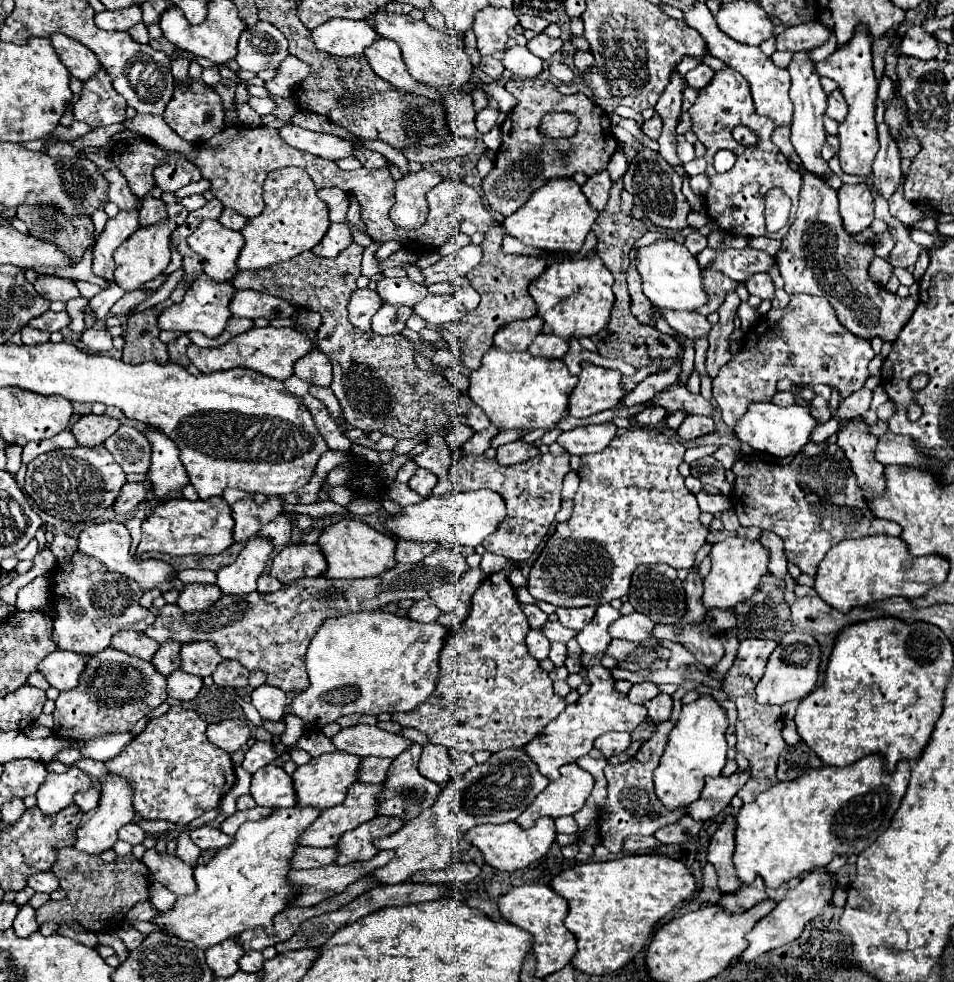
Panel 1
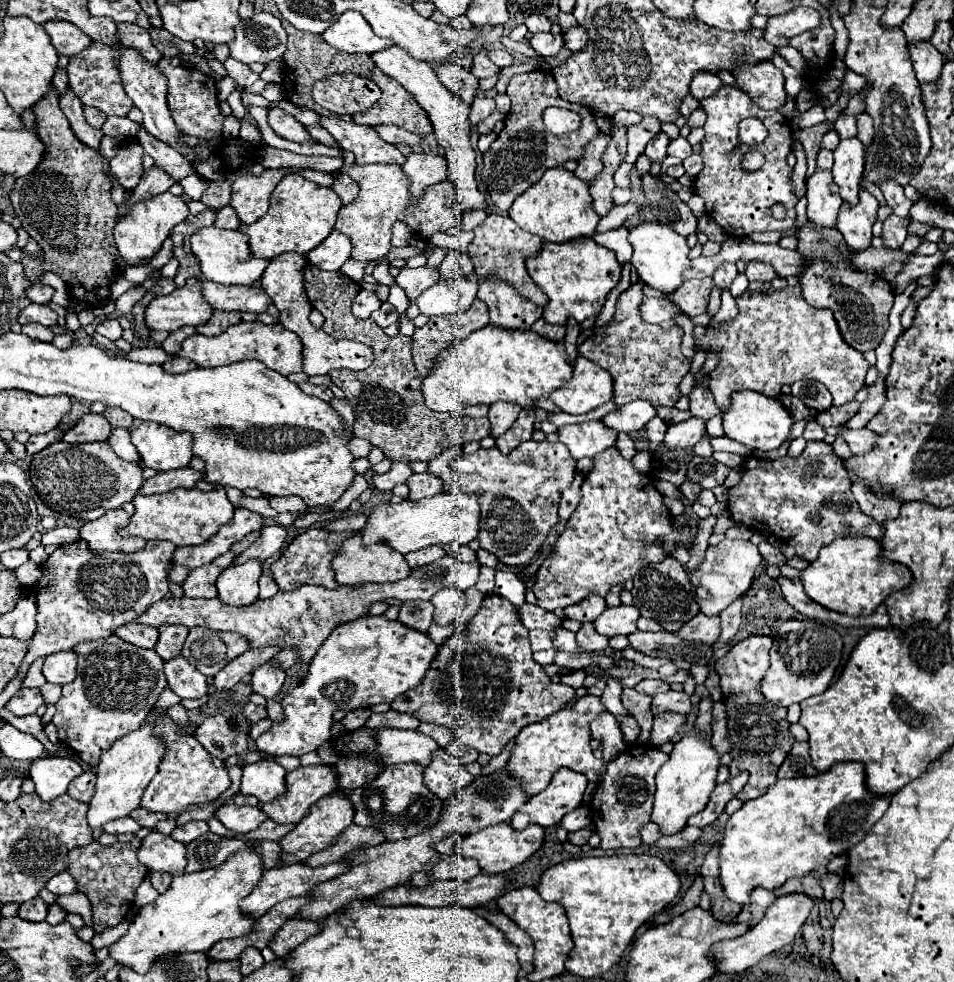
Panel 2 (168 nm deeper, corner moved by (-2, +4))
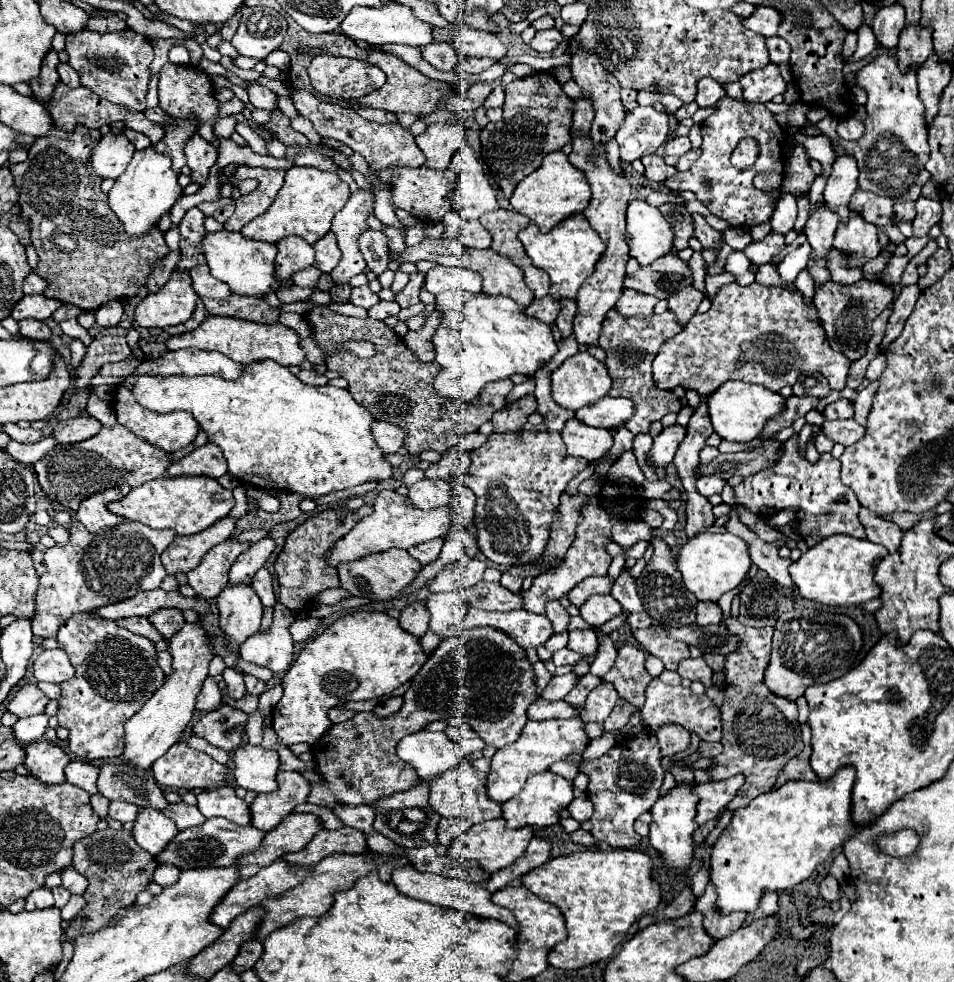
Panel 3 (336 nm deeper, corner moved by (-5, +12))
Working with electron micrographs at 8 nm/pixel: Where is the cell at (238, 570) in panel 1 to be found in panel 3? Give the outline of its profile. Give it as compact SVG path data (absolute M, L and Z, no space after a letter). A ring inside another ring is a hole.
M236 584L236 588L226 586L218 596L220 632L226 640L228 652L238 652L244 640L258 634L262 620L262 602L252 592L252 586Z

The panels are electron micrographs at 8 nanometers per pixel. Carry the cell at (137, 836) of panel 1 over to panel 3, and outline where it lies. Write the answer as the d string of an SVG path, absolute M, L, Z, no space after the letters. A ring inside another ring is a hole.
M116 800L116 802L110 802L110 810L108 810L108 814L112 816L112 818L116 818L118 822L132 822L134 818L136 818L136 814L138 814L138 808L134 806L134 804L130 804L130 802L122 802L122 800Z

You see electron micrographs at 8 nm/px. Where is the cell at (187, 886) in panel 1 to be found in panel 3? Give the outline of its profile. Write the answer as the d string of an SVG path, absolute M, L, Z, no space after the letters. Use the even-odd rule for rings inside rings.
M144 808L134 820L132 834L140 848L148 850L152 856L158 856L160 850L164 850L164 844L168 844L178 834L178 828L160 810Z

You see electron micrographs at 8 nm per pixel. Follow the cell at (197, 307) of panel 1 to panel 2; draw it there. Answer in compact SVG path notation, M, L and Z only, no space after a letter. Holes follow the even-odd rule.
M189 278L183 288L173 290L169 296L155 298L145 314L145 322L151 330L175 332L187 324L207 324L213 316L213 306L203 296L203 282Z

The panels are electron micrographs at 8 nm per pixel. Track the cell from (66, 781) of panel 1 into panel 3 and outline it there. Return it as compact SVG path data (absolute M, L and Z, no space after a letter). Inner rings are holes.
M38 740L24 746L24 766L44 784L62 784L66 780L64 768L70 756L60 748L52 746L50 740Z

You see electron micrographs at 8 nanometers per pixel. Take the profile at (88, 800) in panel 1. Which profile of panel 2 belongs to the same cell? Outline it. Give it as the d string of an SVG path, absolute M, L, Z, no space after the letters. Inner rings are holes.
M87 770L81 776L77 776L71 784L69 784L69 796L79 800L79 802L89 802L93 796L93 788L95 788L95 772Z

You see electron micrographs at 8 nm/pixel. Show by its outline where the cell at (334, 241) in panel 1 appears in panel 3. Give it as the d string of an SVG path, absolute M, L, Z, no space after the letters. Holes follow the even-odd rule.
M330 232L320 238L316 244L314 244L314 250L316 250L316 258L314 258L314 268L318 268L320 272L332 272L338 262L340 262L340 250L336 248L336 236L332 236Z

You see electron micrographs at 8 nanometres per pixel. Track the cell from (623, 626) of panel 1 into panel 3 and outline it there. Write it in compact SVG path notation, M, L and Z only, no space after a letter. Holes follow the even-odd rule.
M610 594L608 596L590 596L578 610L580 616L592 624L592 626L602 626L606 624L610 618L620 614L620 604L618 600L614 600Z

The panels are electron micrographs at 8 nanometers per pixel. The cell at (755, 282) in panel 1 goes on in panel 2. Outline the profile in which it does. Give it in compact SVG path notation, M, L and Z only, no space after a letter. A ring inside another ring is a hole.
M747 264L747 270L745 270L745 276L749 278L749 282L761 282L761 284L767 284L771 282L777 274L773 272L773 266L771 264Z

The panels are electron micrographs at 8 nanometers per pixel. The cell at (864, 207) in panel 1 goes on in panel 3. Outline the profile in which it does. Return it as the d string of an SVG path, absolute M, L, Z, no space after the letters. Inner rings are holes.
M852 214L846 224L840 224L834 238L834 248L848 258L848 268L860 268L870 258L880 254L878 232L872 224Z

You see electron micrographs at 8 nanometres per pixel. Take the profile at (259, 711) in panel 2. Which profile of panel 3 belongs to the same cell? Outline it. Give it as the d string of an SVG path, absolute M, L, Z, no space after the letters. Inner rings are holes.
M246 676L246 690L248 690L248 694L260 696L266 690L266 682L256 676Z

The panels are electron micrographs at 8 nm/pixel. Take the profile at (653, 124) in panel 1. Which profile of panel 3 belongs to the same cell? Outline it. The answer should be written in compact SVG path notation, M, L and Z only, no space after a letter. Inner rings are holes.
M656 154L642 158L642 164L644 164L644 168L646 168L644 176L646 176L646 180L650 180L650 182L664 182L670 174L676 174L676 168L664 164L664 160L662 160L660 156L656 156Z

